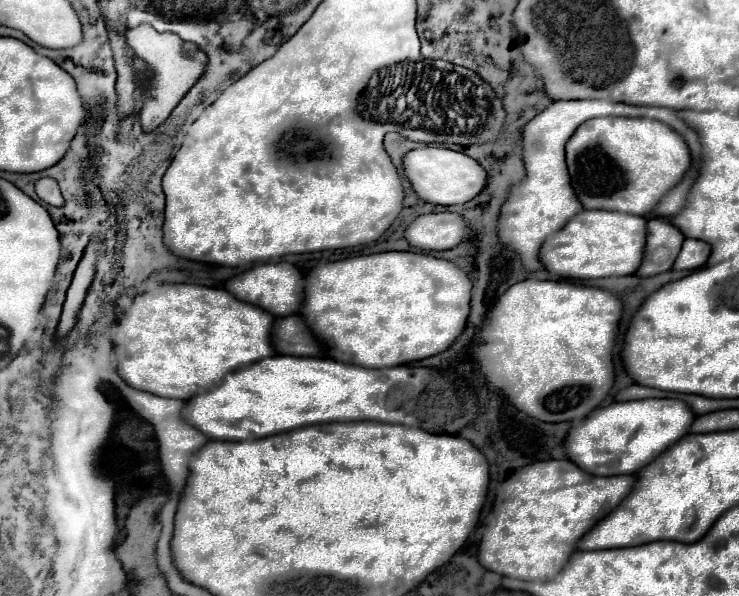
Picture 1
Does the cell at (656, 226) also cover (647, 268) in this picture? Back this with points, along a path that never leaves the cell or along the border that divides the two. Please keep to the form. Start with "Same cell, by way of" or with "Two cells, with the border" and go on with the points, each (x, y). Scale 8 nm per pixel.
Same cell, by way of (656, 240)

